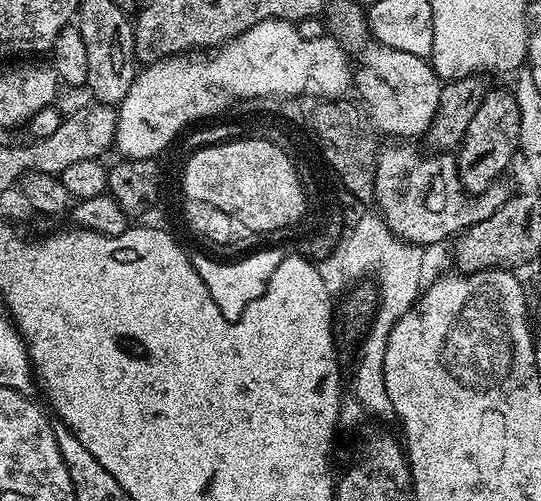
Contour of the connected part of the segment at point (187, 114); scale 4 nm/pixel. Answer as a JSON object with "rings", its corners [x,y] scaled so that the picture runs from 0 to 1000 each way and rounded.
{"rings":[[[488,40],[471,52],[464,52],[464,60],[457,60],[449,68],[442,68],[431,80],[410,88],[388,102],[384,108],[336,108],[333,112],[312,112],[305,120],[288,120],[285,128],[266,130],[255,142],[250,164],[242,164],[242,180],[235,180],[235,196],[227,196],[220,214],[216,216],[216,265],[209,277],[213,289],[213,303],[218,313],[235,319],[279,319],[296,313],[296,303],[348,251],[355,240],[379,240],[384,232],[401,232],[414,216],[429,218],[445,200],[479,196],[481,192],[503,194],[556,194],[560,190],[573,190],[595,196],[630,196],[640,190],[638,184],[647,182],[649,170],[656,160],[656,144],[649,134],[647,106],[640,104],[630,82],[617,76],[614,70],[603,68],[590,76],[560,76],[560,68],[553,68],[549,48],[530,40]]]}

